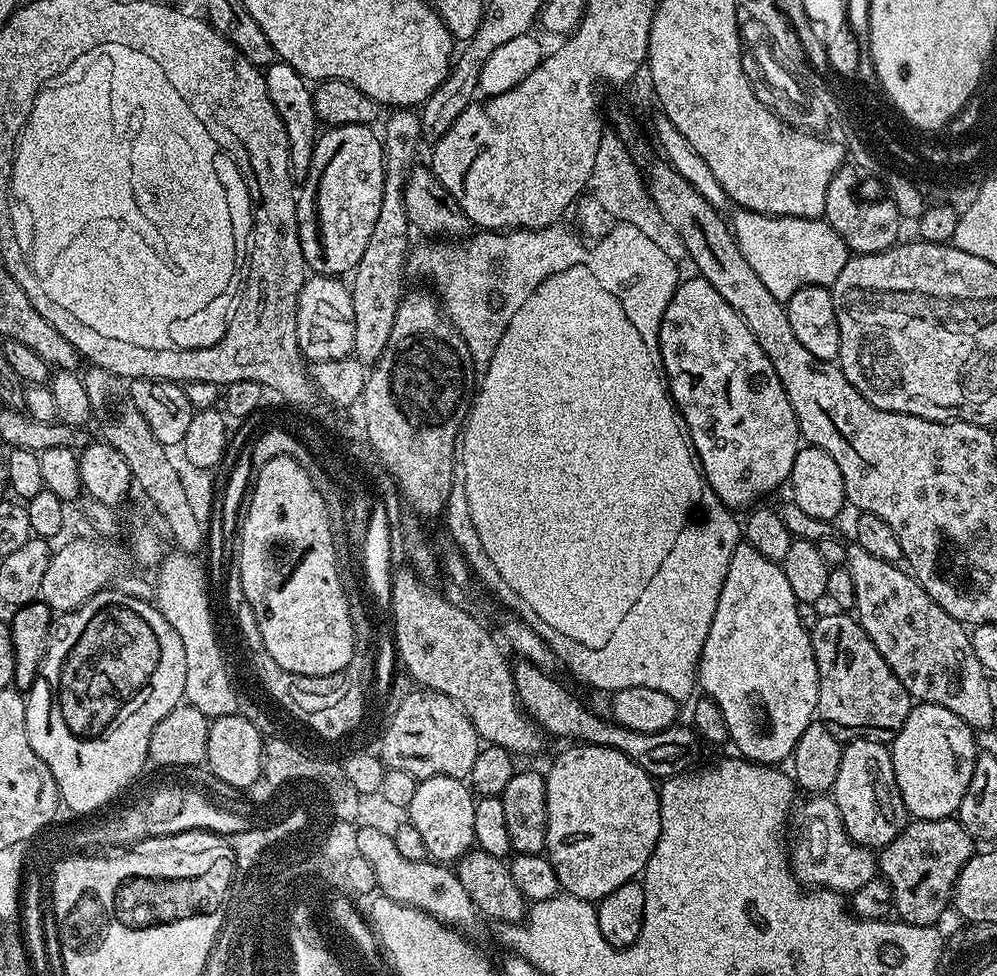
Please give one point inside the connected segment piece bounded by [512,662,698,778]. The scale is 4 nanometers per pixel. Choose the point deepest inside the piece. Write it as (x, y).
(665, 753)

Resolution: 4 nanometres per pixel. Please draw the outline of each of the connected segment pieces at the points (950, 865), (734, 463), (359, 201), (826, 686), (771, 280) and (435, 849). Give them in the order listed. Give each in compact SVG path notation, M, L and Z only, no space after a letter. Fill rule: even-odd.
M912 818L889 844L879 849L878 872L892 888L894 912L903 923L927 928L941 923L940 915L953 903L956 880L960 876L960 871L974 854L972 844L974 845L974 837L961 826L959 819L917 820Z
M684 278L676 285L676 292L670 298L670 302L666 306L666 314L660 323L660 357L664 363L664 375L666 377L668 391L686 429L686 435L691 443L692 451L708 485L714 490L714 494L719 500L728 508L739 510L739 508L745 507L744 509L747 509L749 506L763 501L760 499L762 499L767 492L774 491L783 480L785 483L785 481L791 477L794 458L802 447L800 423L796 421L796 415L792 409L790 398L786 394L786 390L782 386L782 382L770 362L770 358L766 358L762 346L758 346L758 338L754 338L750 326L746 326L746 322L741 318L736 308L730 306L730 302L726 302L722 298L722 294L718 294L718 290L714 290L714 286L710 286L710 282L706 282L702 278L695 279L696 280L688 280L688 278Z
M338 124L321 131L316 137L314 154L310 162L308 176L302 181L296 202L296 225L300 235L300 249L306 254L312 248L312 224L320 227L320 246L322 248L323 275L343 277L351 273L359 264L366 251L366 244L374 233L378 210L382 205L382 186L384 185L384 145L381 137L372 133L367 124Z
M832 610L829 616L821 615L817 619L810 635L818 666L816 711L819 719L837 729L877 728L880 732L891 733L902 727L912 713L913 698L906 686L898 682L886 658L878 654L874 642L870 642L868 632L862 630L855 615Z
M737 207L735 211L736 213L730 216L732 235L736 237L738 246L746 258L746 262L750 262L754 274L758 274L758 278L762 278L763 284L766 285L766 290L770 290L770 294L774 294L774 298L778 298L782 302L787 302L800 288L811 284L831 286L838 278L838 274L842 274L842 266L846 266L846 262L850 258L846 242L842 242L842 238L823 218L767 216L761 212L752 212L748 208L741 207Z
M431 776L417 783L414 798L406 809L406 820L422 834L428 856L436 862L455 862L467 852L473 851L474 838L474 793L464 780L449 776Z

